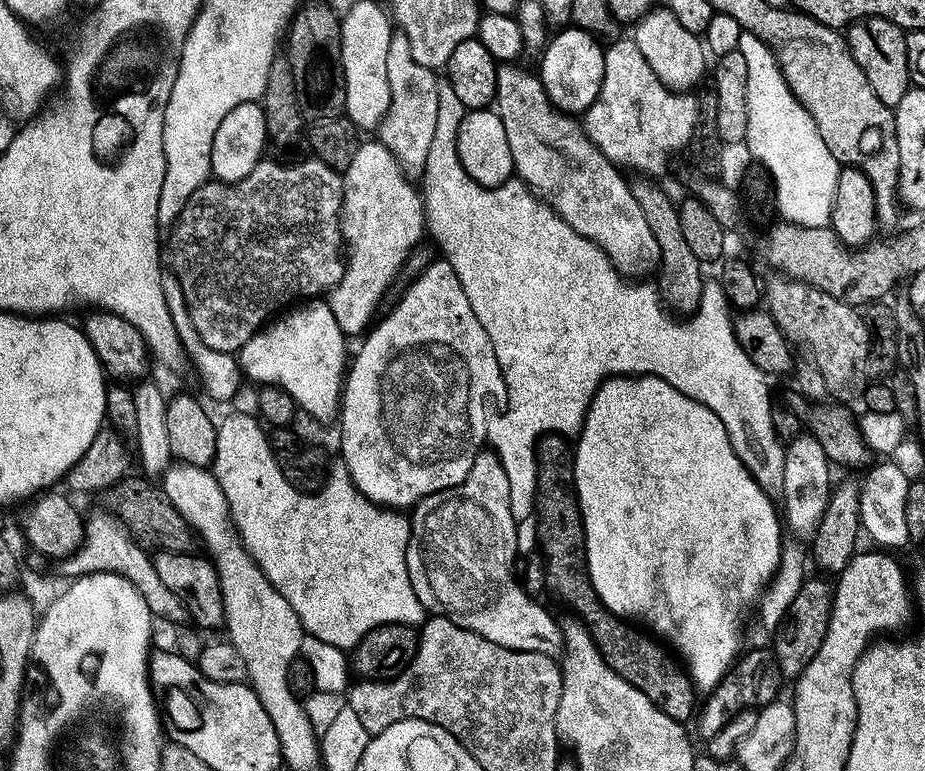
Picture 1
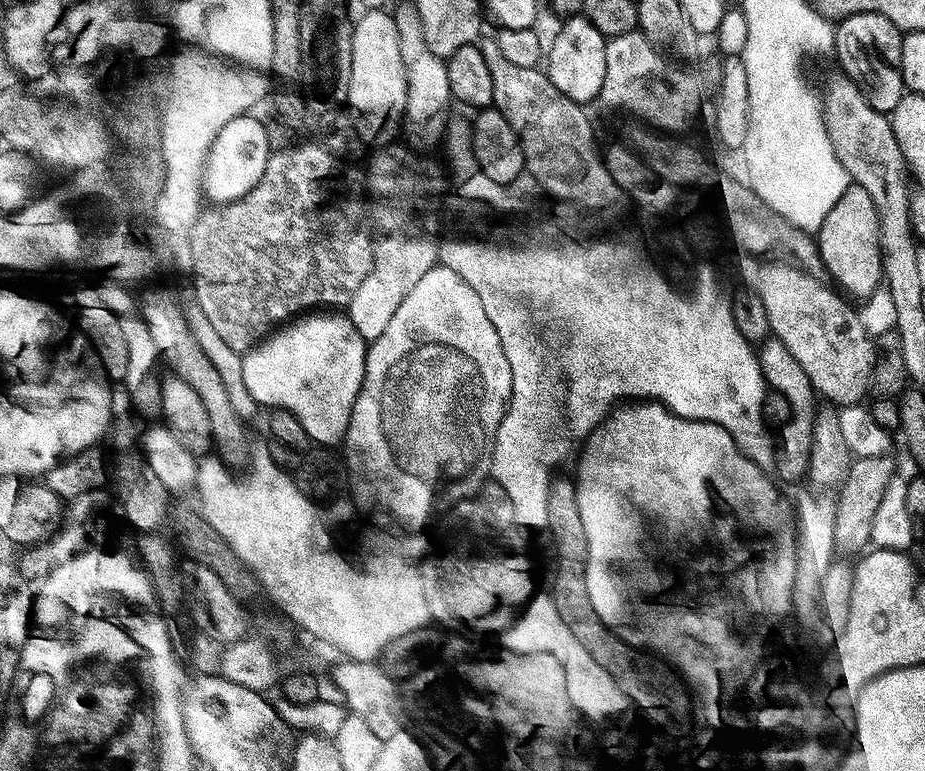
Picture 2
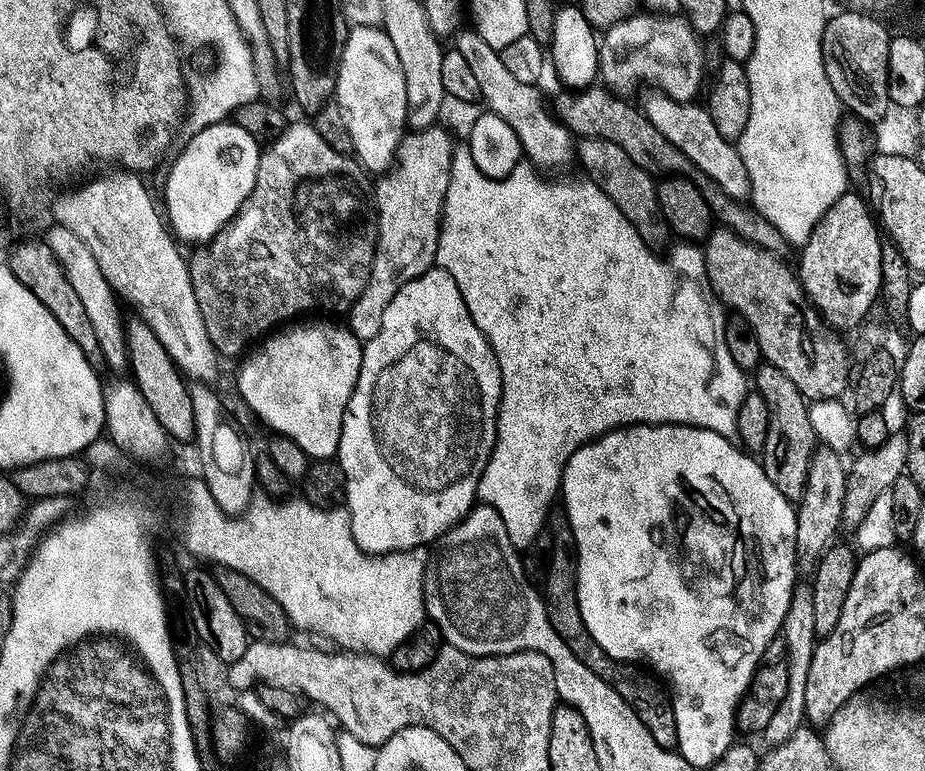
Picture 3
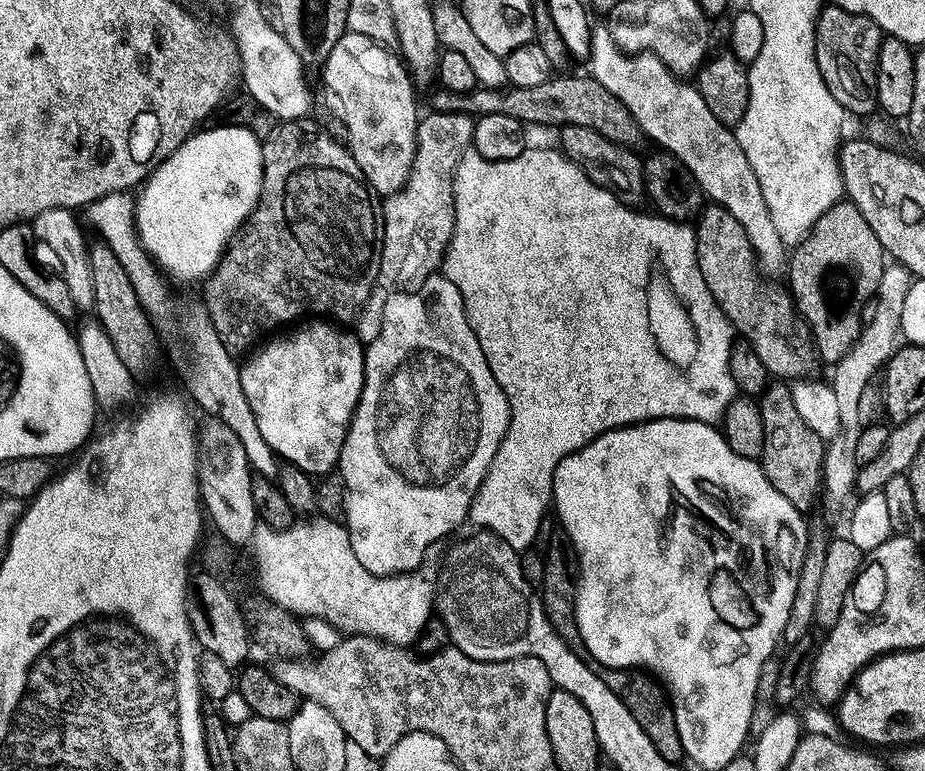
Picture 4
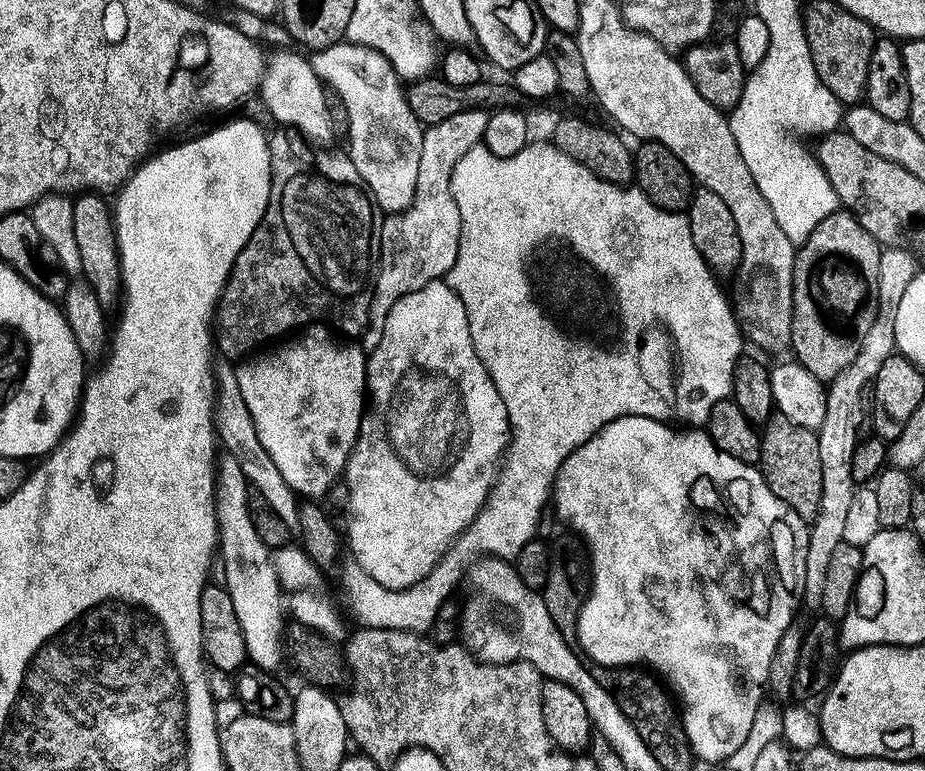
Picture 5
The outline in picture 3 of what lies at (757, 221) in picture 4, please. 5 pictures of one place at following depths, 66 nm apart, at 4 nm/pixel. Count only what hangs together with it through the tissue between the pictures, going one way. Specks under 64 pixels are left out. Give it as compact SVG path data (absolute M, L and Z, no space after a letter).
M660 90L654 92L653 96L642 104L642 111L648 121L658 130L662 130L662 134L666 134L666 138L670 138L670 142L674 142L674 146L678 146L678 150L686 154L686 158L690 158L693 169L699 175L709 176L730 198L747 201L752 187L746 174L746 166L740 157L740 149L733 141L718 134L718 126L714 126L714 118L707 107L700 105L699 108L696 102L681 102Z

